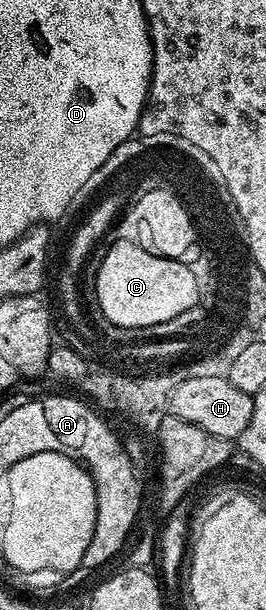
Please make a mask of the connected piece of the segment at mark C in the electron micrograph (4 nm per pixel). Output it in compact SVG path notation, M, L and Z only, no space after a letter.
M120 239L109 248L97 271L94 294L106 320L117 330L149 327L173 319L187 308L192 308L199 299L196 284L196 269L169 257L150 255L134 243Z

